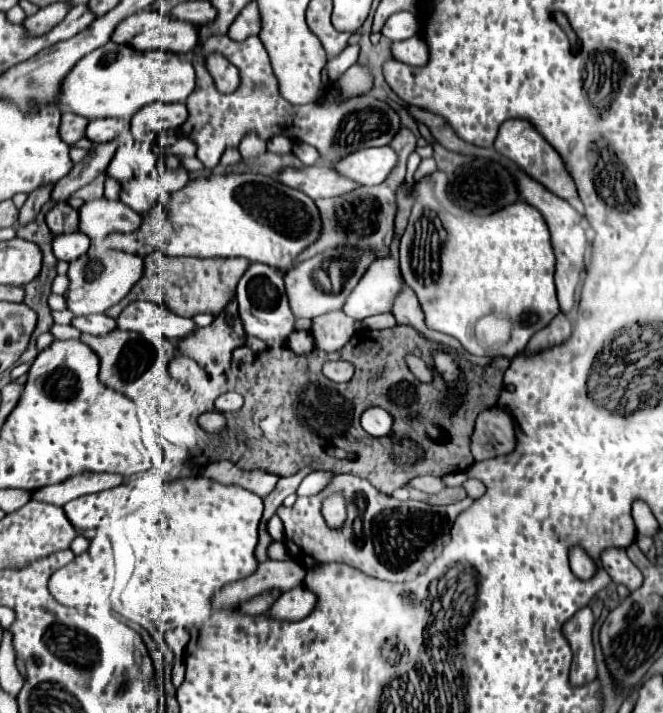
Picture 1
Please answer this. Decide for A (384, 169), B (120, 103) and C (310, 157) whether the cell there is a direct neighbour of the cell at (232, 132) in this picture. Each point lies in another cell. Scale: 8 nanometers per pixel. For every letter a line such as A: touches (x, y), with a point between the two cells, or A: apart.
A: touches (357, 151)
B: touches (196, 78)
C: touches (312, 146)

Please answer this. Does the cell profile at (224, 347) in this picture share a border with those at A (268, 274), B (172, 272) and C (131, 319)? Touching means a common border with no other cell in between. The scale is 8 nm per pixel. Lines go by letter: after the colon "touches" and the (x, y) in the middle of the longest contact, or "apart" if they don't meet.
A: touches (240, 316)
B: touches (225, 307)
C: touches (189, 335)

